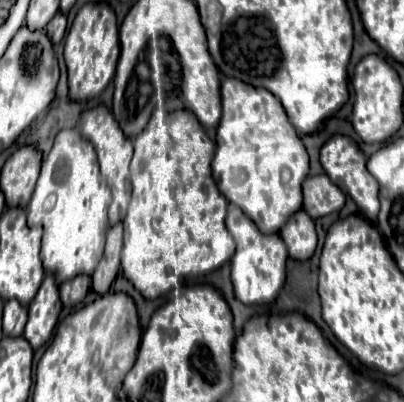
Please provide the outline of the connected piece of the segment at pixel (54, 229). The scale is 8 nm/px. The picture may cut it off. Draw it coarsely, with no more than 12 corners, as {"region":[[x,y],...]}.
{"region":[[58,132],[28,204],[56,282],[92,274],[110,228],[94,148]]}

